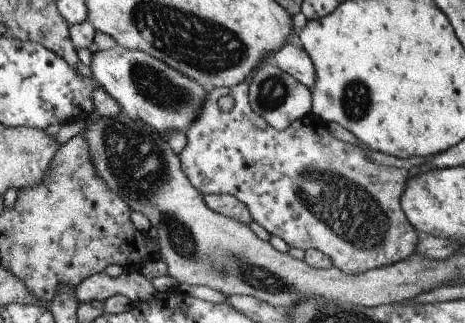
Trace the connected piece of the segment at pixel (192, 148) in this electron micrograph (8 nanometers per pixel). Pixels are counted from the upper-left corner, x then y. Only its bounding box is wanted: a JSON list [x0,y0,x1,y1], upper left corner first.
[180,81,422,275]

